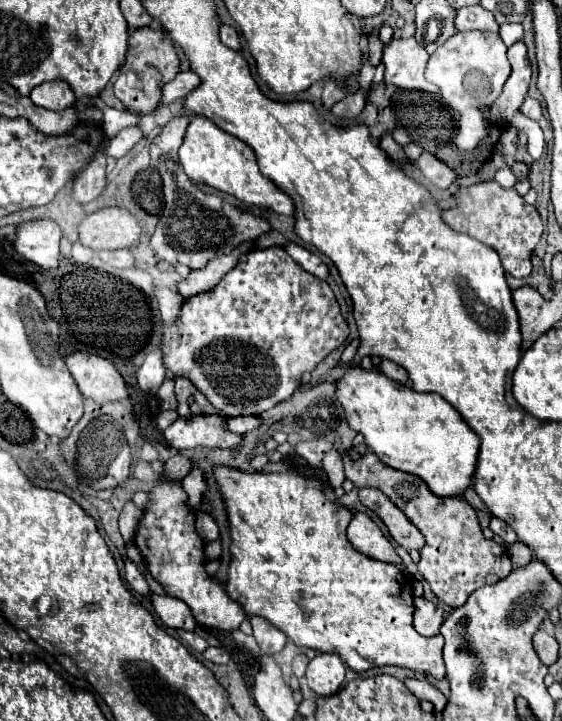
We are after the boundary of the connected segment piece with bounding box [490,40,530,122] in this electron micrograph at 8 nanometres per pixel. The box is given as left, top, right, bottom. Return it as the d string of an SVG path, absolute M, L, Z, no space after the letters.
M522 40L508 48L508 60L512 64L512 74L504 86L504 92L490 108L492 120L510 122L514 112L522 106L528 84L530 84L530 62L526 54L526 44Z

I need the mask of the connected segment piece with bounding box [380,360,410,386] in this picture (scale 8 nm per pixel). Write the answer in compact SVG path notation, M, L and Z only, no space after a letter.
M382 360L382 364L380 364L380 370L382 370L382 372L384 372L388 378L392 378L392 380L396 380L396 382L404 384L404 386L410 386L408 372L406 372L402 366L394 364L392 360Z

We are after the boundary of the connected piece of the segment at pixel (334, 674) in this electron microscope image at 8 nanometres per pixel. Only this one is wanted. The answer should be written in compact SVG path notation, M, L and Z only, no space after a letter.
M318 654L306 668L306 680L312 692L320 696L336 694L344 682L344 662L338 654Z

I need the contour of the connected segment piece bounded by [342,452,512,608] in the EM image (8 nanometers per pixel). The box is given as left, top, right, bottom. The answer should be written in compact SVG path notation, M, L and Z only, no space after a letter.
M372 452L364 454L360 460L352 460L348 454L344 454L342 462L346 478L352 480L356 488L382 490L424 534L426 544L420 550L418 570L440 602L448 604L450 608L458 608L474 590L494 584L512 572L512 562L506 554L506 548L494 540L484 538L476 510L464 498L436 496L428 490L422 478L388 468Z

